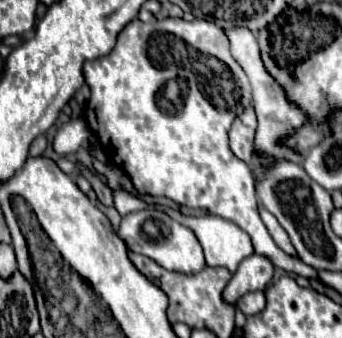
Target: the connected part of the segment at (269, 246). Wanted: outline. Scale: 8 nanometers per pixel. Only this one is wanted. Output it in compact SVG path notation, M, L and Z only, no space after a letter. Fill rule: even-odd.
M135 18L129 26L125 26L125 30L121 30L111 54L85 62L83 76L91 90L91 98L85 106L87 124L103 146L107 158L131 178L139 192L165 196L177 204L203 208L215 216L231 220L251 236L255 254L265 256L273 262L273 266L287 272L317 278L315 268L297 258L293 260L273 242L257 210L257 190L251 168L241 162L227 144L227 132L233 120L253 104L253 96L245 72L231 56L229 38L219 26L205 20L187 22L183 18L163 18L155 22L141 22Z

